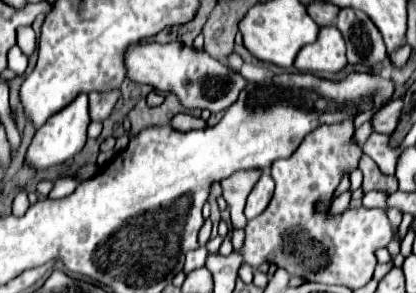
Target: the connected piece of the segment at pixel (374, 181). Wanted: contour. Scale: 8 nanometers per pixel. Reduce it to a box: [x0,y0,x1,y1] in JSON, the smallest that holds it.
[359,157,397,195]

